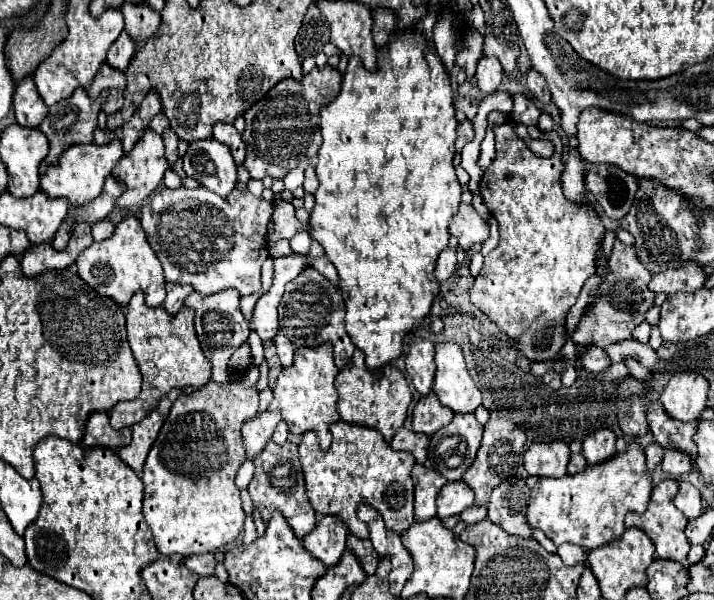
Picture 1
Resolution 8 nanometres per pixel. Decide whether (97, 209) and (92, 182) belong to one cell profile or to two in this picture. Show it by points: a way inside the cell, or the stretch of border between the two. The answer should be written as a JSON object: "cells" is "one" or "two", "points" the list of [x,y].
{"cells":"two","points":[[70,206],[82,207],[96,199],[101,194],[101,191],[103,191],[107,177],[112,176]]}

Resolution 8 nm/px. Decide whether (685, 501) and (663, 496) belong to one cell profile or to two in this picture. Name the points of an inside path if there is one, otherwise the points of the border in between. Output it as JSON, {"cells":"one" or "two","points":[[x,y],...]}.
{"cells":"two","points":[[679,482],[674,504],[683,515],[688,517],[688,520]]}

